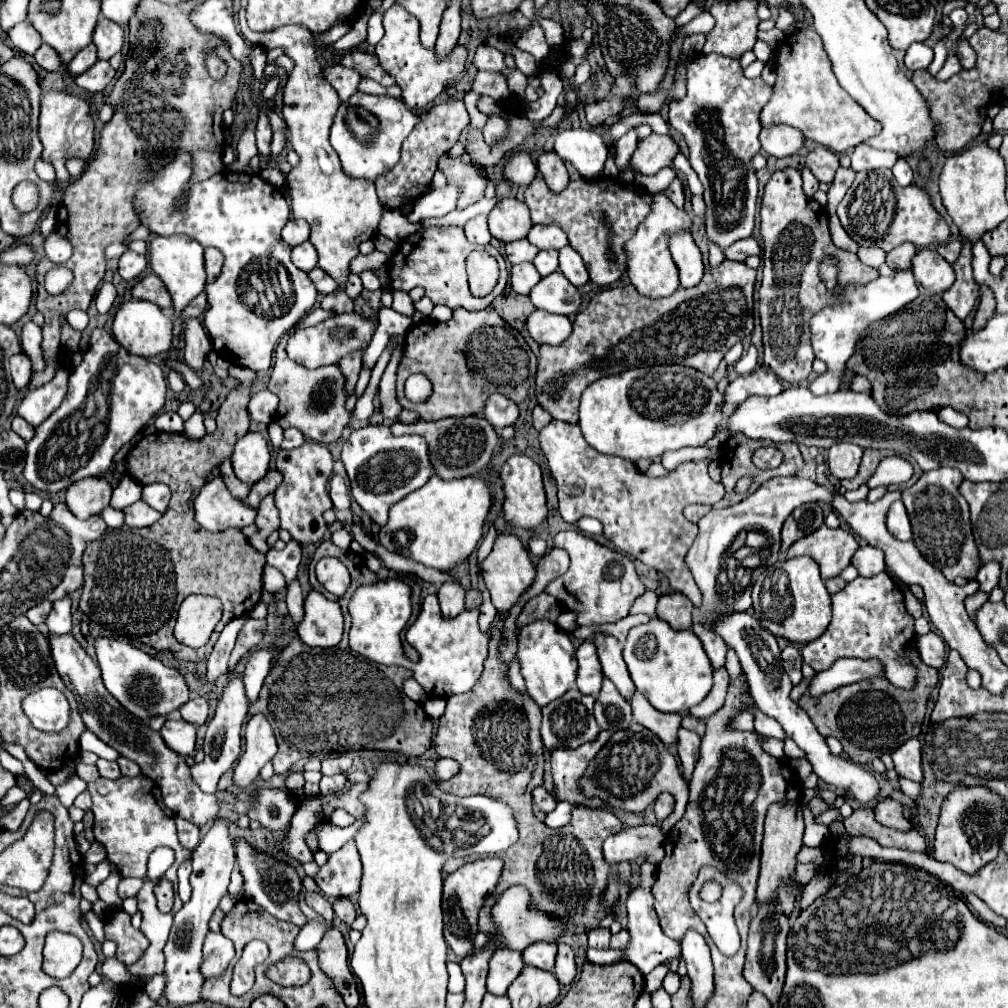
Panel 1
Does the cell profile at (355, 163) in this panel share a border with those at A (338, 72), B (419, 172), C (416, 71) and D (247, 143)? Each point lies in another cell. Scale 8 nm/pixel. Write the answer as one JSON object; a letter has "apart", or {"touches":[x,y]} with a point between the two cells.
{"A":{"touches":[349,98]},"B":{"touches":[400,147]},"C":{"touches":[408,107]},"D":"apart"}

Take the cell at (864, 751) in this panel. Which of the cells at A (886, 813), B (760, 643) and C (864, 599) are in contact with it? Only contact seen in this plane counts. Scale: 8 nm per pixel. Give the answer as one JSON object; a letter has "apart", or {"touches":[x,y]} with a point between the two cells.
{"A":"apart","B":{"touches":[812,721]},"C":{"touches":[916,675]}}

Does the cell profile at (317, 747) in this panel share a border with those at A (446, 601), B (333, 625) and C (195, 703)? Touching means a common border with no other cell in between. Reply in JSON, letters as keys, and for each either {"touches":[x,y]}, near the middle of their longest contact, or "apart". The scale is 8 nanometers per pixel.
{"A":"apart","B":{"touches":[343,623]},"C":"apart"}

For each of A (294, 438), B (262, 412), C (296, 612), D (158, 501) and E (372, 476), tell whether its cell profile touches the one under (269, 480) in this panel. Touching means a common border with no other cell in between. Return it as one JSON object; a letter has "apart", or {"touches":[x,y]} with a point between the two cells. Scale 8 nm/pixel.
{"A":"apart","B":"apart","C":"apart","D":"apart","E":"apart"}

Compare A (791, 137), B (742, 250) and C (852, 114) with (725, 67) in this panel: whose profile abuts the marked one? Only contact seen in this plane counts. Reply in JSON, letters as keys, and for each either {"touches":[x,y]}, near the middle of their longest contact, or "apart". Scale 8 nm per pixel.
{"A":{"touches":[759,140]},"B":{"touches":[736,241]},"C":{"touches":[764,105]}}

